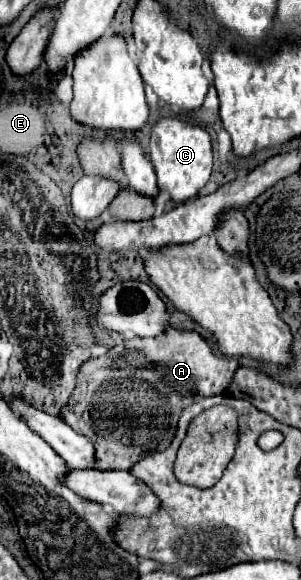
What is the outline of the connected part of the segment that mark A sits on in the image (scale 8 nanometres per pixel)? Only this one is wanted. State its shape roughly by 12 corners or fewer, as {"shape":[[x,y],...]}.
{"shape":[[197,331],[135,337],[81,367],[63,419],[105,471],[165,451],[237,359]]}

